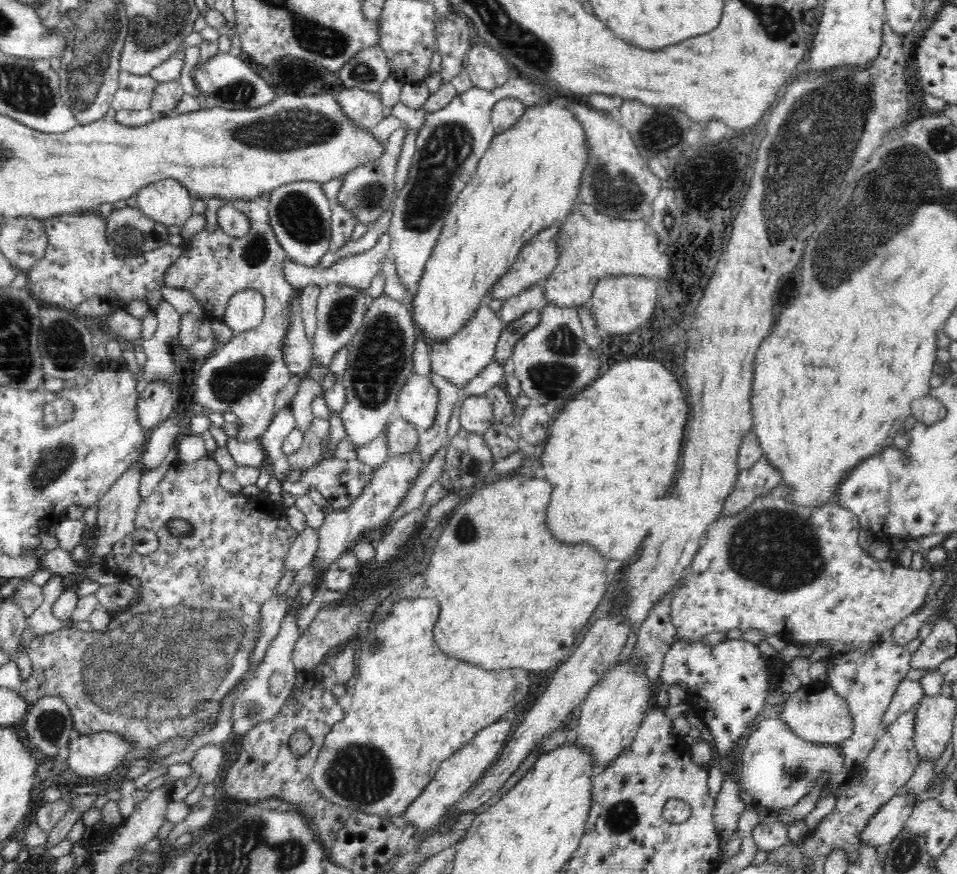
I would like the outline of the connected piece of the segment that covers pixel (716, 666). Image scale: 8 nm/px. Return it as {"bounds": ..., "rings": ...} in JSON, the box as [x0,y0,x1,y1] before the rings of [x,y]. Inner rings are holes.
{"bounds":[658,635,776,774],"rings":[[[737,635],[727,636],[716,645],[686,644],[676,640],[664,658],[658,676],[660,687],[685,683],[688,697],[692,697],[694,712],[714,733],[722,774],[733,766],[725,760],[725,754],[735,745],[735,740],[747,729],[747,724],[762,708],[768,692],[776,685],[776,679],[766,678],[768,664],[758,645]]]}

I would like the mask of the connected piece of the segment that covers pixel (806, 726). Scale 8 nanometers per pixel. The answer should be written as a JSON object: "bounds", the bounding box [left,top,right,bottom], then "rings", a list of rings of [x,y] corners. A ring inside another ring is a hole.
{"bounds":[780,682,854,743],"rings":[[[826,682],[812,683],[788,695],[780,719],[786,721],[794,732],[816,743],[843,743],[854,732],[854,717],[848,701],[836,693]]]}

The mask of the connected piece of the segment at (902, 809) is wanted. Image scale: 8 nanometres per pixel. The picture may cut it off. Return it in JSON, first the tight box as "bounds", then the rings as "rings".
{"bounds":[857,793,917,849],"rings":[[[899,793],[889,798],[868,819],[868,824],[857,836],[857,842],[876,849],[886,847],[905,829],[905,820],[917,802],[916,795],[911,794]]]}

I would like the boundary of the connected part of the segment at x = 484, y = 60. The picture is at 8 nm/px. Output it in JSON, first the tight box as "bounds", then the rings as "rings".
{"bounds":[465,41,513,90],"rings":[[[477,41],[467,52],[465,71],[473,86],[486,90],[494,90],[506,84],[513,74],[503,56]]]}

